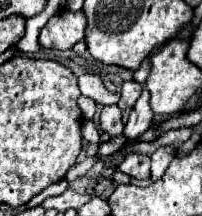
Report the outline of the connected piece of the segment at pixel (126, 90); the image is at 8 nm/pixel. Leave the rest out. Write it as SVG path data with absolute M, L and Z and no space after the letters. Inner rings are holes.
M128 80L128 82L124 82L124 86L122 86L122 98L120 98L120 102L118 102L118 106L122 108L122 110L126 110L126 108L132 108L134 104L136 104L136 100L140 98L140 94L142 94L142 84L138 84L136 80Z

